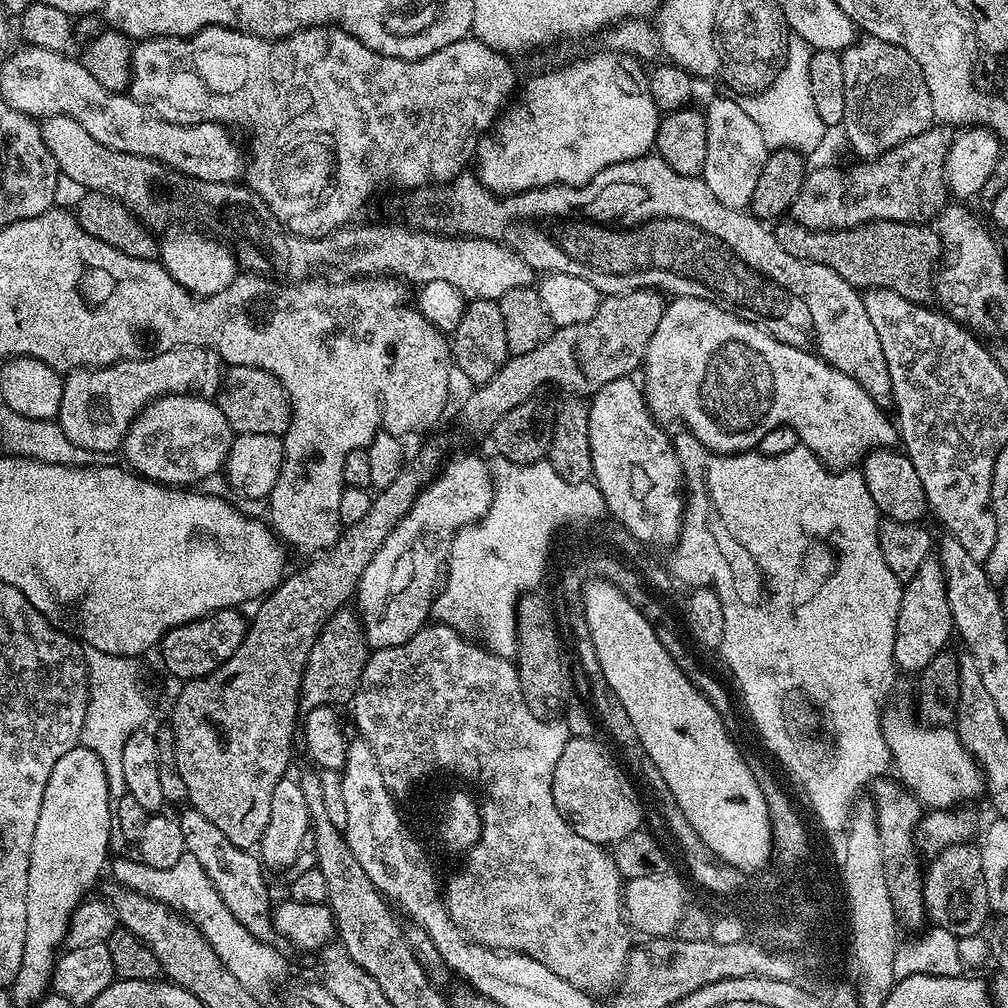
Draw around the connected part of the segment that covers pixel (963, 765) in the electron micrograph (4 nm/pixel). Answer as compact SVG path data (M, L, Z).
M885 711L882 716L882 723L884 726L884 740L886 746L889 747L889 754L891 756L891 763L894 768L900 773L898 773L899 779L902 781L905 788L908 789L911 795L915 796L917 800L920 801L921 805L927 806L929 809L935 810L937 808L951 808L953 806L959 805L961 802L968 802L964 800L972 800L975 796L983 797L986 792L986 785L984 783L984 774L980 770L979 764L977 764L976 759L968 752L968 747L960 741L960 735L957 734L955 730L951 727L929 727L927 724L921 722L919 719L914 718L913 713L908 712L888 712Z

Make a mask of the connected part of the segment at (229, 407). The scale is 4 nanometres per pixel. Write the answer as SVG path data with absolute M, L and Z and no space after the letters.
M232 366L224 373L224 382L218 393L218 403L233 433L270 434L283 437L292 422L292 404L286 390L266 370L250 366Z

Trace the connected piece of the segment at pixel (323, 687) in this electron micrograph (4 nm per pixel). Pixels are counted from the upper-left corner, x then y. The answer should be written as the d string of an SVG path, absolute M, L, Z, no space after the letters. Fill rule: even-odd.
M345 606L335 612L326 622L326 626L318 634L314 646L310 650L308 664L304 667L304 683L300 685L300 707L304 710L322 707L324 705L347 705L356 695L364 667L370 655L370 645L362 635L362 625L357 613L351 607Z

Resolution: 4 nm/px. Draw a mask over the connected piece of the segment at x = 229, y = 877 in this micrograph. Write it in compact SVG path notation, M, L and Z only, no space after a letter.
M191 806L185 808L178 819L187 855L198 858L210 882L214 882L214 890L218 890L222 902L226 902L226 910L230 910L230 914L234 914L234 918L238 918L238 922L242 922L242 926L254 934L254 938L272 944L278 936L274 927L274 899L268 893L268 880L264 877L266 868L259 855L255 851L234 846L234 842L230 842L230 838L226 838L226 834L222 834L222 830L218 830L218 826L214 826L214 822L210 822L210 818L202 815L198 809Z

